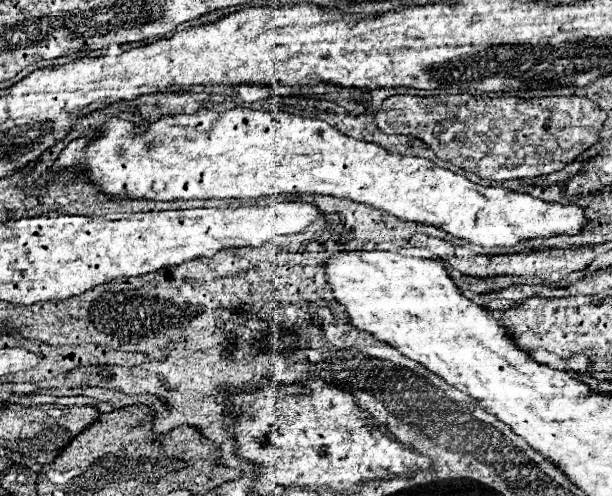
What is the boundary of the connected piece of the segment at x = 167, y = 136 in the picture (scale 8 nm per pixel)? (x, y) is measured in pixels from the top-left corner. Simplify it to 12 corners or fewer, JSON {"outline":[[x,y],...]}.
{"outline":[[110,118],[36,188],[328,194],[482,248],[576,236],[584,208],[486,188],[318,118]]}

